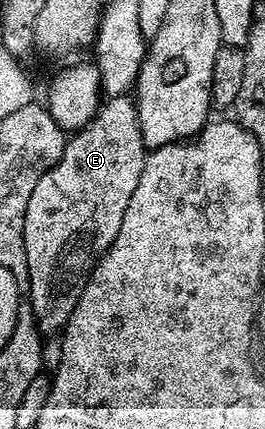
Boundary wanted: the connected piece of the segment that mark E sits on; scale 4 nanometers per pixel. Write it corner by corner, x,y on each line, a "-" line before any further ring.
129,95
109,98
99,107
84,127
75,131
66,141
66,149
56,162
36,182
32,198
28,198
28,210
24,214
24,254
28,258
30,300
28,306
34,312
39,333
43,337
61,333
65,329
72,310
76,310
80,294
98,260
109,250
120,222
124,222
124,210
128,210
128,198
140,182
140,170
148,155
146,143
140,134
140,122

